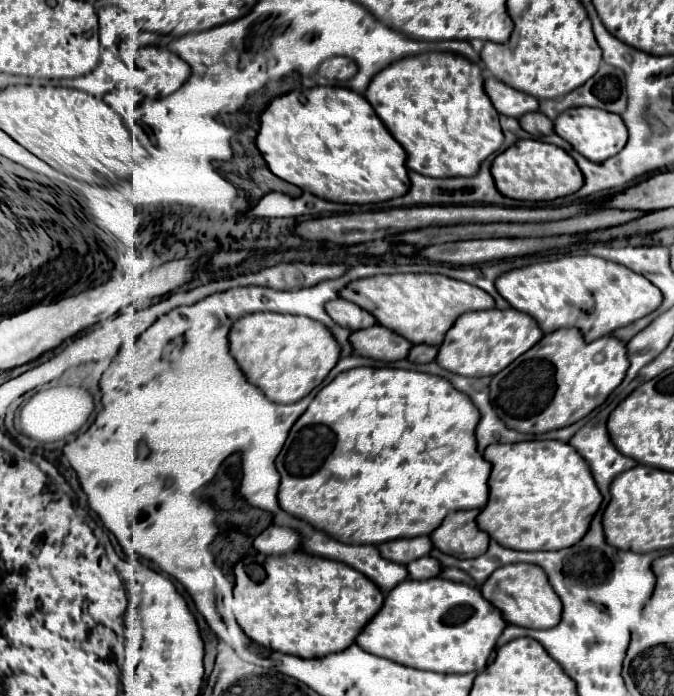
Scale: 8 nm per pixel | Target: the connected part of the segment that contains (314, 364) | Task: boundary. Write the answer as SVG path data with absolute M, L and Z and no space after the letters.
M249 313L229 331L229 351L245 377L273 403L295 403L319 387L339 361L339 345L331 331L309 317L281 313Z

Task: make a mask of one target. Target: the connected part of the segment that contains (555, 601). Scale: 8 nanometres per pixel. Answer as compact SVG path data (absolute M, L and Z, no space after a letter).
M515 563L515 565L499 567L497 571L491 573L491 577L479 589L481 589L481 595L491 605L495 605L505 617L505 621L511 625L529 627L529 629L549 629L557 625L557 621L561 619L563 605L557 593L553 591L553 587L549 585L547 575L537 565Z

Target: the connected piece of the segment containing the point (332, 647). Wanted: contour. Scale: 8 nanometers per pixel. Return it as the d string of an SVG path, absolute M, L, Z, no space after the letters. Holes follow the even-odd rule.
M301 549L297 553L285 553L285 557L265 557L265 555L243 557L235 565L233 573L235 573L233 615L239 627L245 631L245 635L263 647L287 655L297 655L303 659L327 657L353 645L359 631L373 619L373 615L383 605L383 593L363 573L357 573L349 565L341 565L339 561L313 557ZM257 575L261 575L259 581L251 579Z

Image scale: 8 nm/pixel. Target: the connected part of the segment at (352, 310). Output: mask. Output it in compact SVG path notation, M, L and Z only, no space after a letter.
M333 299L325 305L325 311L329 313L329 317L341 325L341 327L347 327L351 331L357 331L357 329L365 329L365 327L371 327L375 325L375 317L371 313L367 313L365 309L359 309L359 305L353 305L351 301L345 301L345 299Z

